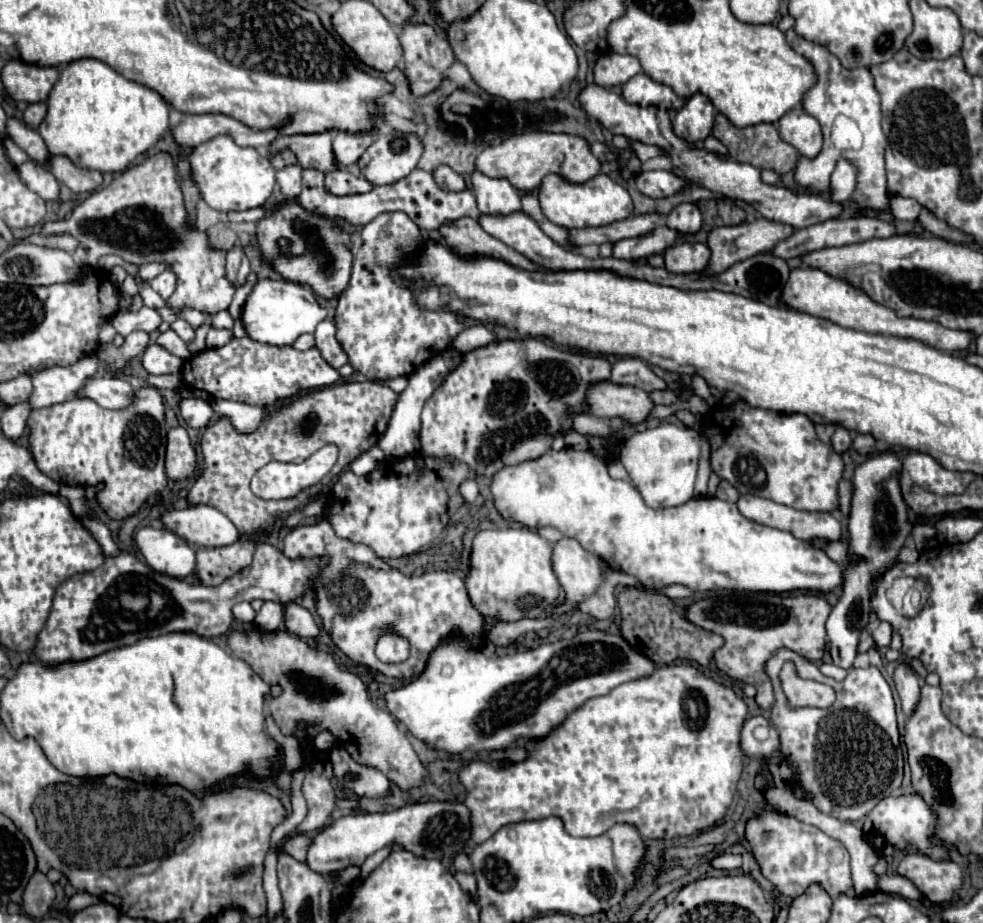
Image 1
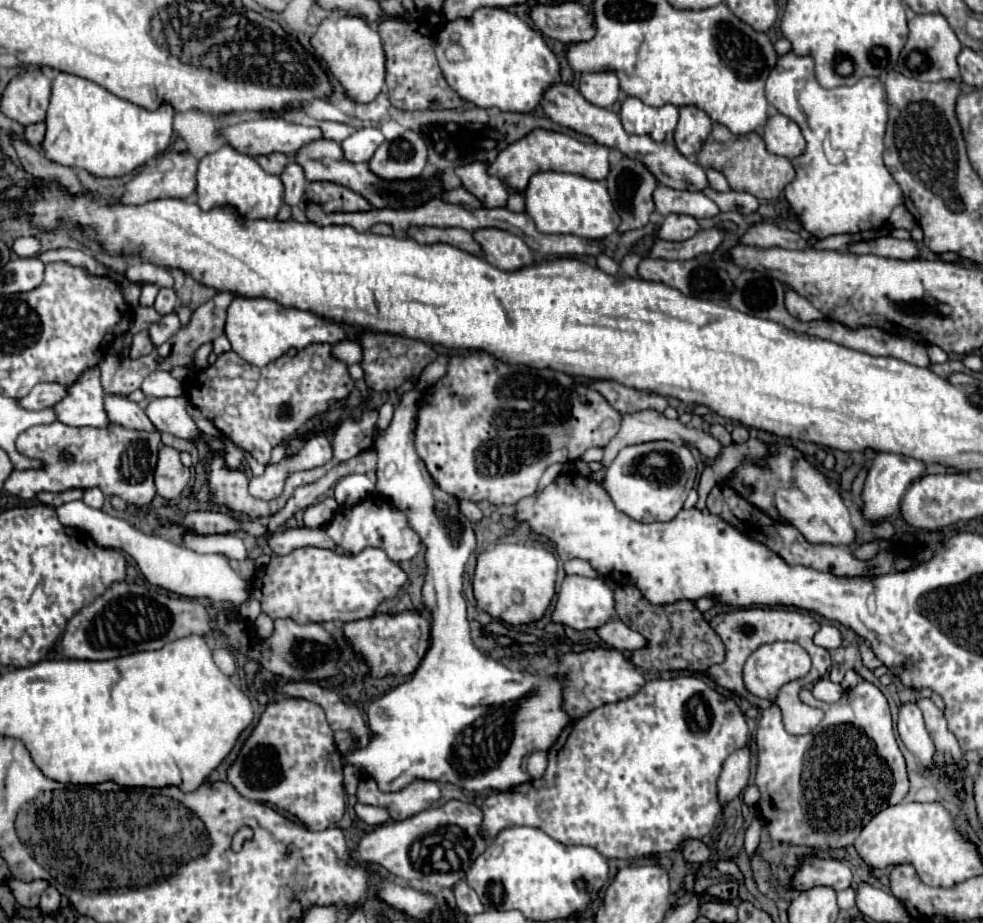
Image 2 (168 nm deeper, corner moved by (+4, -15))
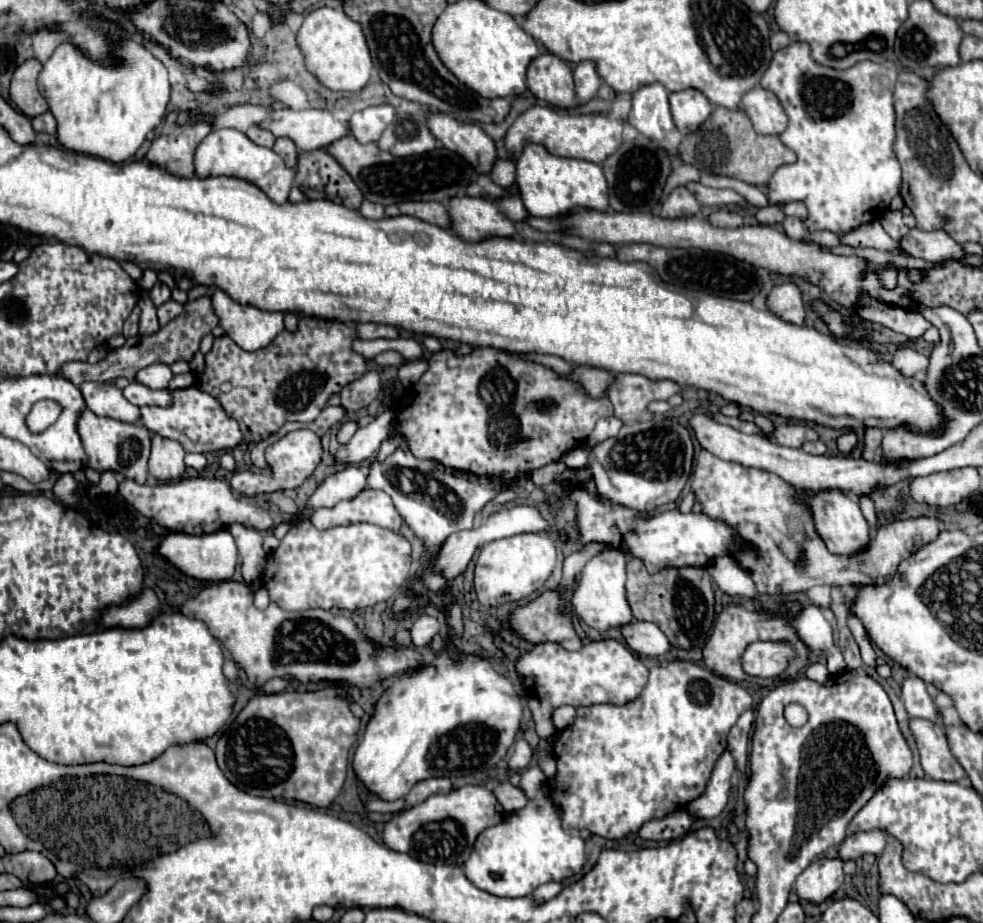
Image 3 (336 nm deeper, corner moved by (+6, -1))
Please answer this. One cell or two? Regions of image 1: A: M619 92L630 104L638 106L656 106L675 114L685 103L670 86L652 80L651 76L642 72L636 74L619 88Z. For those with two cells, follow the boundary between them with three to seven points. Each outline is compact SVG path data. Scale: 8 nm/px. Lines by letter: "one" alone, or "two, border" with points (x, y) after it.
A: one

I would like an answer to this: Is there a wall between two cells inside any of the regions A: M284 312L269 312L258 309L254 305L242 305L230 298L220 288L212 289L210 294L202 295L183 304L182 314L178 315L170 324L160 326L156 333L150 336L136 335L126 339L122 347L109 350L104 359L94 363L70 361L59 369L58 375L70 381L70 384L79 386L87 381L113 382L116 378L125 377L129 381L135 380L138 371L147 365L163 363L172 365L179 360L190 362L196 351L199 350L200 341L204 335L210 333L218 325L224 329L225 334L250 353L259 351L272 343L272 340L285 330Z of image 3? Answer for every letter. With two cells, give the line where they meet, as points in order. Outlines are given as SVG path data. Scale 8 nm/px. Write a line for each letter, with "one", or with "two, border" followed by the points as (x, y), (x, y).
A: two, border (210, 294), (212, 308), (219, 324)

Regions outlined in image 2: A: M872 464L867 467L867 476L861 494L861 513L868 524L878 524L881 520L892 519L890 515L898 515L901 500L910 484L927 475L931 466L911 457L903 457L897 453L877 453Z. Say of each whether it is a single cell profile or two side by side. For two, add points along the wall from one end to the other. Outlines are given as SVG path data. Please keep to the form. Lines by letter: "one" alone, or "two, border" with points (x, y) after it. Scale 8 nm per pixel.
A: one

